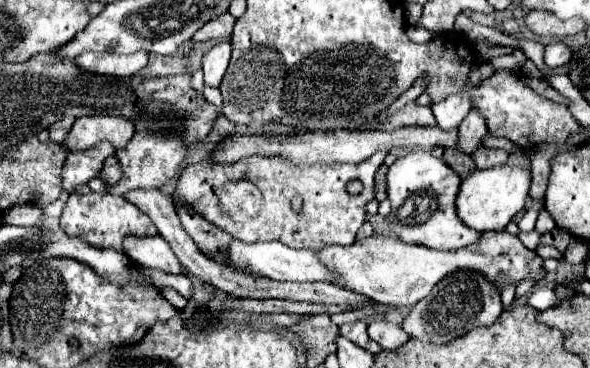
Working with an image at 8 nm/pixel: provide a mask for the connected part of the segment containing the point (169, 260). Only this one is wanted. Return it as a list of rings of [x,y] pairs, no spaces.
[[[158,234],[146,238],[130,238],[124,250],[138,264],[158,268],[168,274],[182,274],[182,266],[176,260],[176,254],[168,246],[168,242]]]

